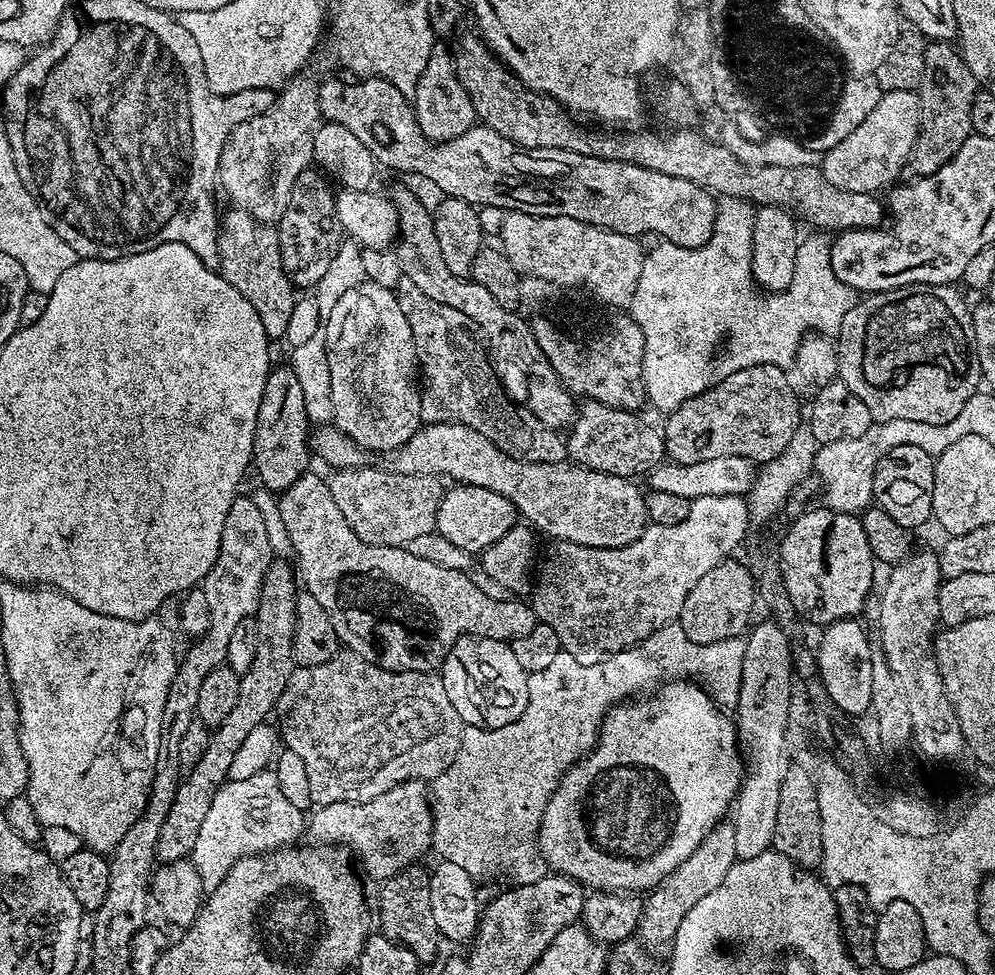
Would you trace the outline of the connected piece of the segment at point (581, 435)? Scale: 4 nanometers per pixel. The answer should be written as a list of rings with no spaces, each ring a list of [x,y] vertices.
[[[596,400],[581,404],[566,432],[568,454],[575,463],[602,474],[625,478],[643,477],[659,464],[665,463],[663,435],[657,429],[655,432],[646,421],[639,420],[635,411],[612,408]]]

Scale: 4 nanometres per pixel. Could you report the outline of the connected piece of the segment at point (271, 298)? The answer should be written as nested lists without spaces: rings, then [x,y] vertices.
[[[229,207],[220,220],[220,267],[221,276],[230,286],[238,290],[254,306],[258,318],[262,321],[262,330],[266,330],[269,341],[283,341],[287,334],[290,314],[297,302],[294,285],[284,273],[280,262],[280,243],[275,227],[260,224],[241,208]]]

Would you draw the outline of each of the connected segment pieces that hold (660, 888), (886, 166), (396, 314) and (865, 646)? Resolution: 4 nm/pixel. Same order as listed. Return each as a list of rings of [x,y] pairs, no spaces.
[[[721,822],[710,830],[698,850],[694,850],[694,854],[690,854],[686,862],[682,862],[668,879],[660,881],[647,893],[635,935],[640,936],[641,942],[648,948],[667,949],[676,939],[678,926],[682,926],[682,918],[686,918],[686,914],[694,910],[694,906],[698,906],[698,902],[702,902],[702,898],[706,898],[706,894],[710,894],[710,890],[714,890],[714,886],[722,882],[722,878],[726,878],[730,866],[734,866],[737,859],[734,826],[731,822]]]
[[[915,91],[885,92],[878,98],[878,106],[870,110],[870,115],[847,138],[823,153],[824,177],[842,190],[879,193],[879,188],[887,189],[901,179],[919,133],[920,107]]]
[[[367,282],[354,286],[335,303],[330,316],[323,321],[322,331],[326,334],[326,350],[330,358],[330,390],[335,427],[347,434],[361,450],[385,454],[395,452],[422,427],[422,388],[418,383],[416,347],[410,322],[406,322],[406,314],[402,314],[402,306],[398,306],[395,291]]]
[[[857,619],[836,620],[823,629],[816,661],[818,676],[827,688],[827,692],[838,704],[840,709],[849,716],[865,714],[871,707],[871,641],[868,640],[863,628]]]

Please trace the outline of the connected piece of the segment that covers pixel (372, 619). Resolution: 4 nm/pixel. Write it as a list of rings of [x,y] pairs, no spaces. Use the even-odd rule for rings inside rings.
[[[312,475],[300,476],[294,486],[279,493],[280,524],[296,551],[294,564],[303,587],[330,614],[330,622],[334,622],[334,630],[347,651],[357,652],[364,660],[391,672],[436,672],[459,636],[485,636],[511,642],[534,630],[538,621],[531,603],[523,604],[520,598],[495,601],[474,586],[466,574],[418,558],[404,546],[391,548],[362,542],[350,530],[350,522],[342,518],[342,510],[334,506],[325,477]]]

